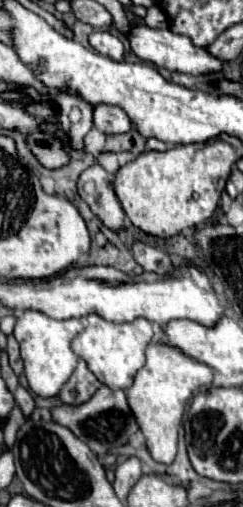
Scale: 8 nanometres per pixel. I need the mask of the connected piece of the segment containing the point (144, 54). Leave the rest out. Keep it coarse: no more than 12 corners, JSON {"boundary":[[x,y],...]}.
{"boundary":[[133,24],[133,52],[159,68],[213,74],[223,60],[169,28]]}

